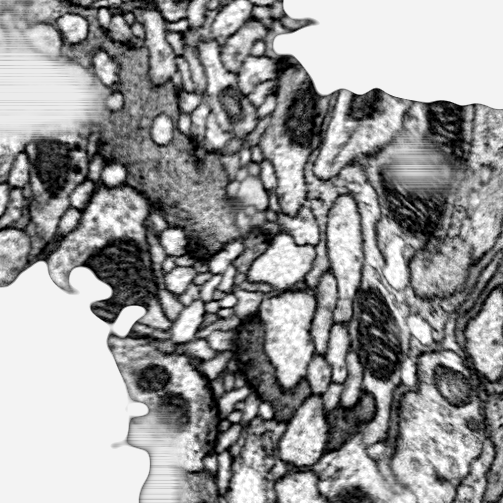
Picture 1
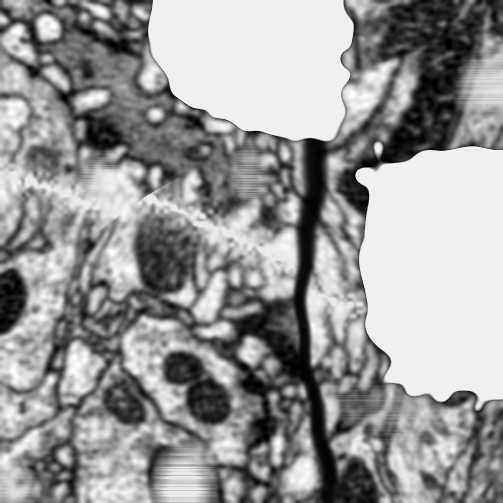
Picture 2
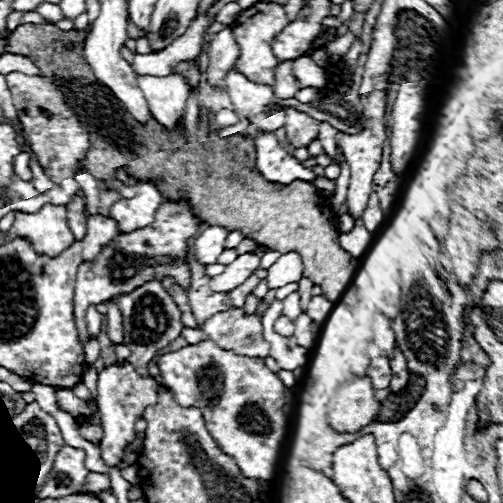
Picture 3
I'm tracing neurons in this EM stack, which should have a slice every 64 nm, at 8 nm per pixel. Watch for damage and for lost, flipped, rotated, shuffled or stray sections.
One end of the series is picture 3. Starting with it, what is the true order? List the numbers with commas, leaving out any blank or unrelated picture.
3, 1, 2

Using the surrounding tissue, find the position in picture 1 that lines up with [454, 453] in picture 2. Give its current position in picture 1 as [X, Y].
[469, 456]

